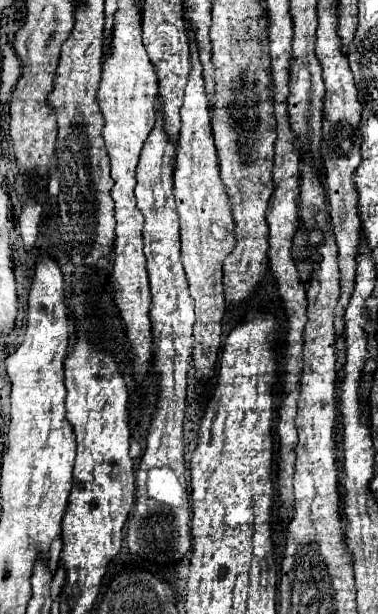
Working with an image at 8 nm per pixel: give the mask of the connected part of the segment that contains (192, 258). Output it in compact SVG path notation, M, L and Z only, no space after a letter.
M186 23L190 39L190 73L184 91L184 105L180 109L182 127L178 137L178 157L174 169L174 193L180 217L180 239L182 239L182 263L188 275L190 295L194 299L196 323L194 323L194 367L196 379L210 379L214 375L214 365L218 351L222 347L222 317L226 313L224 283L222 283L222 263L226 255L234 249L234 219L232 203L220 179L220 167L216 157L216 147L210 129L208 95L204 89L202 65L198 61L198 45L194 39L192 23Z

